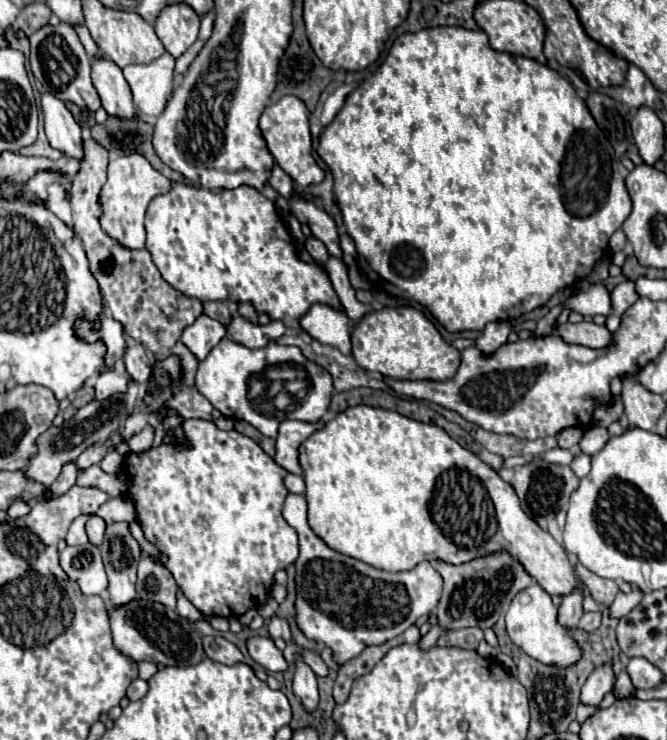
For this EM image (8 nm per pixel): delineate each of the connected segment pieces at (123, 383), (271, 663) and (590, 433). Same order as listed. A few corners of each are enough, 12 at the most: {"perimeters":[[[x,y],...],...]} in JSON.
{"perimeters":[[[114,371],[100,375],[96,399],[108,399],[128,389],[128,377]],[[250,637],[248,653],[272,673],[288,661],[270,637]],[[606,427],[588,429],[580,441],[580,449],[596,455],[610,439]]]}

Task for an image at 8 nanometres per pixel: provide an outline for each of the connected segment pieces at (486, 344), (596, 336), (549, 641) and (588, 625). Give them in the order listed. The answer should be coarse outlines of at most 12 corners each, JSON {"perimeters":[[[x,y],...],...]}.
{"perimeters":[[[508,321],[488,323],[474,347],[492,355],[508,343]],[[592,321],[564,323],[554,333],[590,349],[614,345],[614,335]],[[536,583],[512,599],[510,639],[544,665],[568,669],[580,645]],[[600,611],[584,613],[578,625],[584,631],[596,631],[602,623]]]}

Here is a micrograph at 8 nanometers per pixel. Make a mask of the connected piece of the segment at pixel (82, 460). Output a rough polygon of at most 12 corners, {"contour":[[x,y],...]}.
{"contour":[[106,443],[88,447],[76,461],[80,471],[100,463],[108,453]]}

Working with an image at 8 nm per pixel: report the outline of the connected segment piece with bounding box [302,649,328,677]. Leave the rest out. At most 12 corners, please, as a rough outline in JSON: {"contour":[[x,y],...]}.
{"contour":[[304,649],[302,659],[318,677],[328,675],[328,667],[314,651]]}

